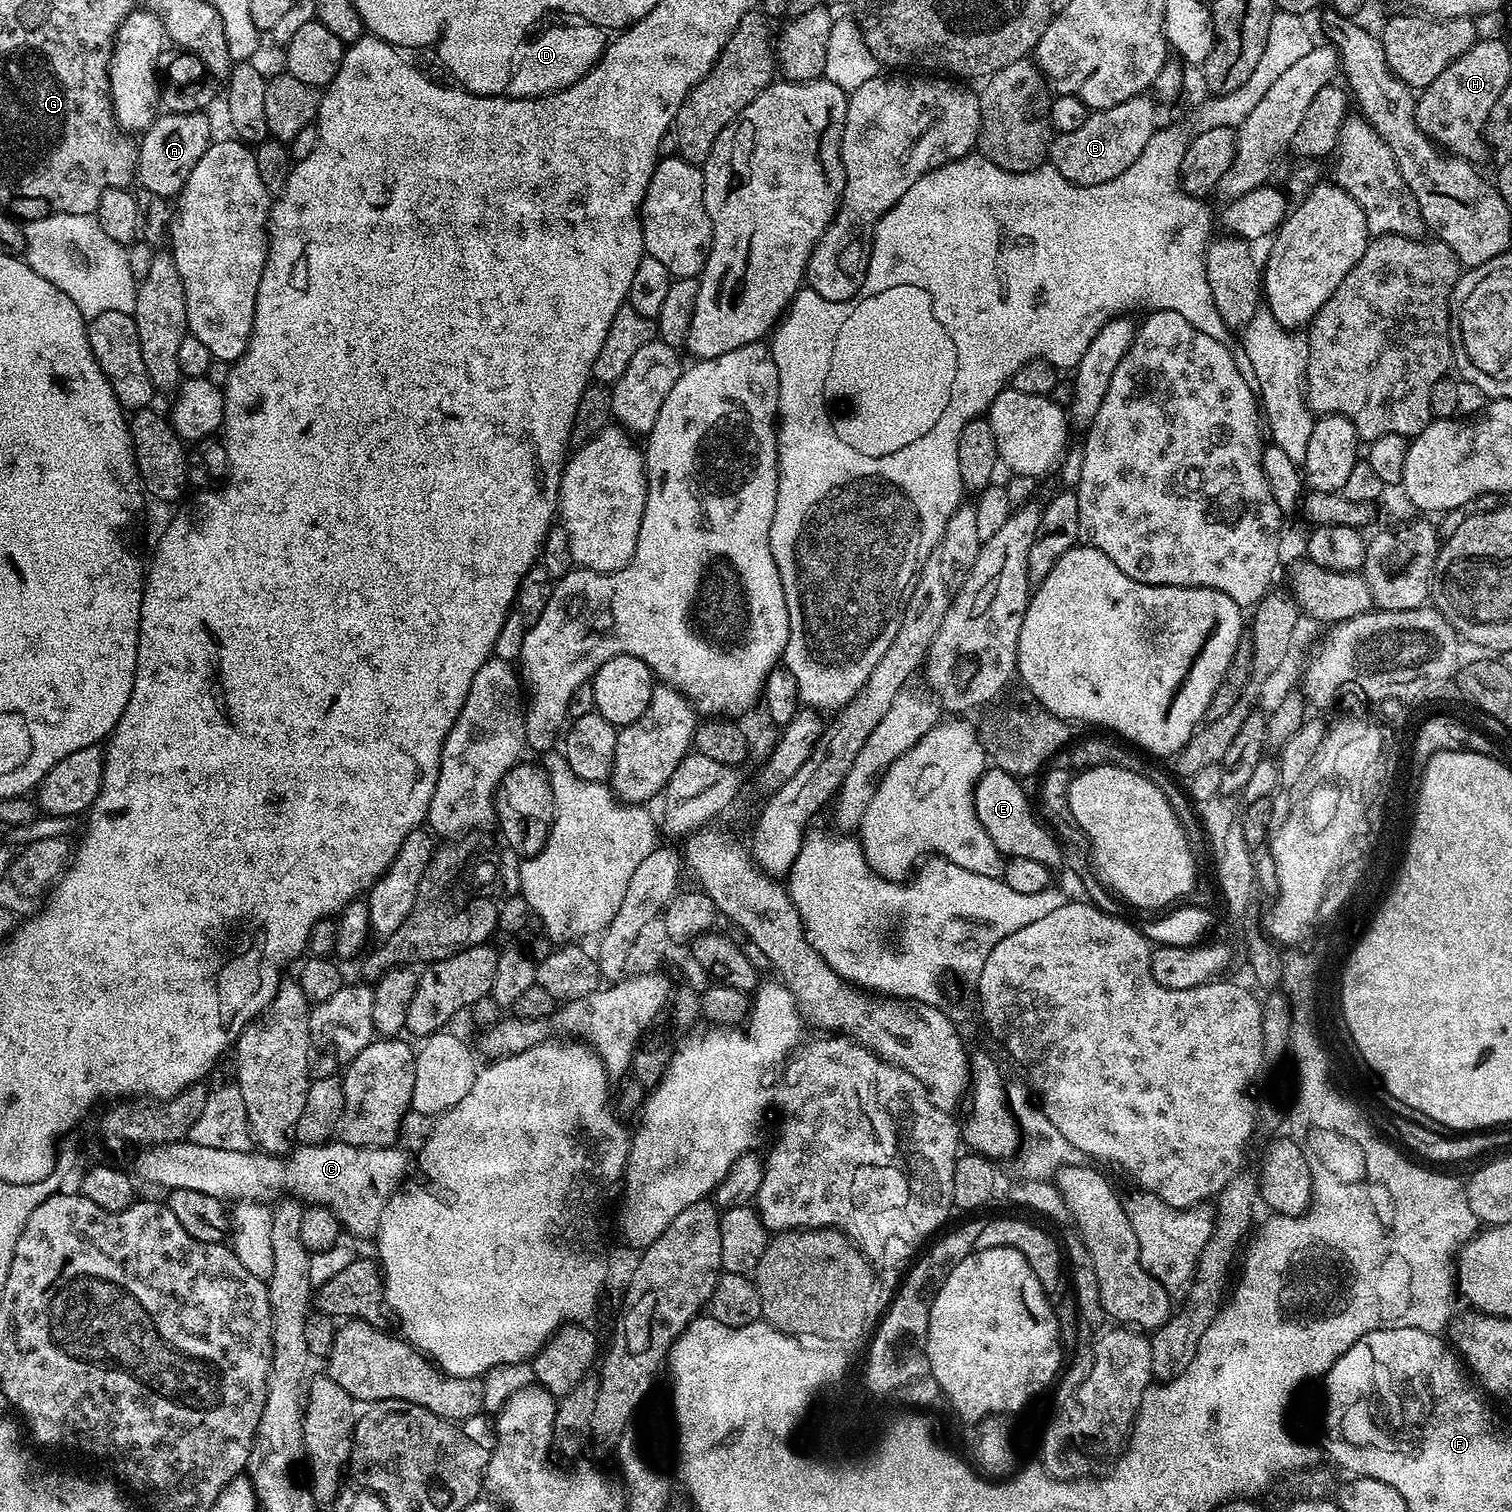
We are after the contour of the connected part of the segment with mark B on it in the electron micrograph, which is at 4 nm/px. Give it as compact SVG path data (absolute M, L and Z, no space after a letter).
M1141 94L1126 102L1118 102L1118 106L1089 111L1086 122L1078 126L1078 130L1053 135L1047 154L1051 167L1057 168L1070 182L1082 186L1118 178L1118 174L1125 172L1142 150L1146 150L1146 142L1150 142L1158 127L1156 104L1150 97Z

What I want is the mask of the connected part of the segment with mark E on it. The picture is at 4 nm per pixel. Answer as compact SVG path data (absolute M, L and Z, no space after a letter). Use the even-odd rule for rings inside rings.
M992 766L985 770L976 783L978 822L986 826L986 834L990 834L994 846L1005 857L1034 858L1034 862L1042 862L1049 870L1056 870L1060 864L1060 844L1055 840L1057 837L1042 823L1041 817L1032 813L1032 804L1020 784L1023 783L1017 777L1003 772L1001 768Z

